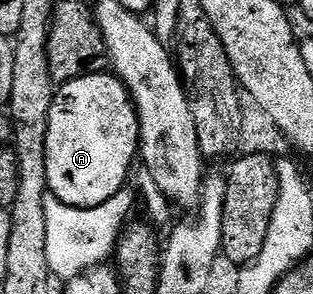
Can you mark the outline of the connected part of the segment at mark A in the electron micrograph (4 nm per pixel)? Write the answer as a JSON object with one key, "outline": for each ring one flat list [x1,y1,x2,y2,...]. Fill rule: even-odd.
{"outline":[[114,74,86,75,62,84,56,90,55,99,49,109,47,136,45,137,45,173,47,189,52,195,70,207,96,207,109,201,128,186,127,174,131,162,136,162,139,149,139,119,135,104,120,79]]}

